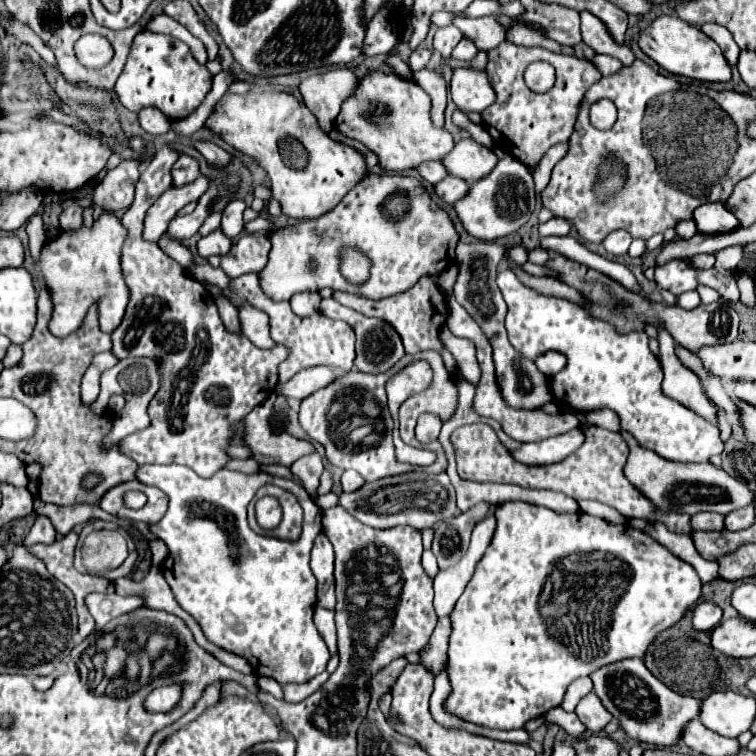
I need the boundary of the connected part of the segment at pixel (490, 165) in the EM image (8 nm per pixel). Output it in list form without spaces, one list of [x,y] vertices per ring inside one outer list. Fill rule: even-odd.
[[[464,138],[442,162],[452,176],[458,176],[472,184],[494,170],[498,156],[492,148],[486,148],[472,138]]]

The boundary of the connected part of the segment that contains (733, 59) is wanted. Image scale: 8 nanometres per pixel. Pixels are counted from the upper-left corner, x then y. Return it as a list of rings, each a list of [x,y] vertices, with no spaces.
[[[704,24],[700,30],[702,30],[706,36],[710,36],[710,38],[722,48],[722,52],[724,52],[728,64],[730,64],[730,66],[736,66],[740,48],[736,46],[732,34],[730,34],[724,26],[720,26],[720,24]]]

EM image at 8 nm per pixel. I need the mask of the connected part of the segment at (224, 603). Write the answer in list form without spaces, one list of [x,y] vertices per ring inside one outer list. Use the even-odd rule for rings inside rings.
[[[166,464],[140,466],[136,478],[148,486],[160,488],[170,498],[166,516],[160,522],[149,525],[149,529],[168,546],[168,558],[162,562],[160,570],[170,584],[176,602],[200,624],[204,636],[222,650],[246,658],[258,676],[274,678],[278,684],[302,684],[324,672],[330,652],[312,622],[316,606],[316,578],[308,566],[312,542],[322,532],[322,522],[320,508],[314,504],[308,492],[292,480],[270,476],[262,470],[256,474],[244,474],[224,468],[212,478],[200,478],[188,466]],[[264,484],[276,484],[284,490],[294,490],[294,496],[304,510],[304,530],[300,540],[280,542],[278,538],[258,536],[250,530],[246,522],[246,506],[254,498],[256,490]]]

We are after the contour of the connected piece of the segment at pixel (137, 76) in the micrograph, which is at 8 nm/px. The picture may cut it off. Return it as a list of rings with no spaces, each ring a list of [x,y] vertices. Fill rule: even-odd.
[[[142,30],[140,34],[136,34],[128,62],[114,86],[120,104],[128,110],[140,112],[142,108],[152,106],[170,120],[182,120],[190,116],[202,104],[210,88],[212,74],[206,66],[194,60],[190,48],[184,42],[168,34],[156,34],[150,30]]]

